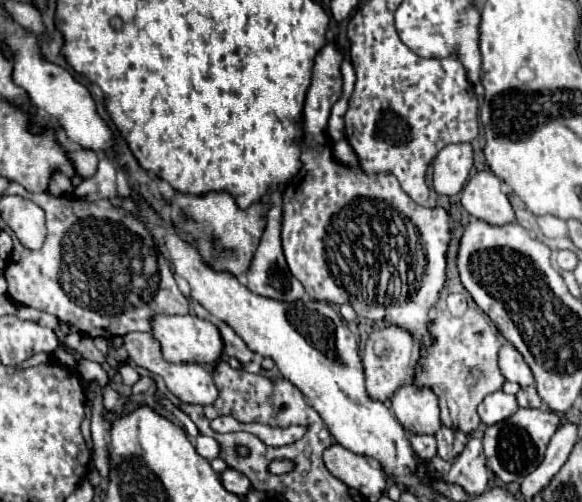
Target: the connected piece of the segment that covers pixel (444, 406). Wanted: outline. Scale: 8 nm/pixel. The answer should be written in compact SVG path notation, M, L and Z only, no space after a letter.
M438 306L430 330L436 336L436 342L420 354L416 382L428 386L440 398L440 420L444 426L470 434L480 424L476 406L504 384L504 376L498 368L498 350L502 348L504 338L480 308L468 308L466 314L458 318L444 306Z

